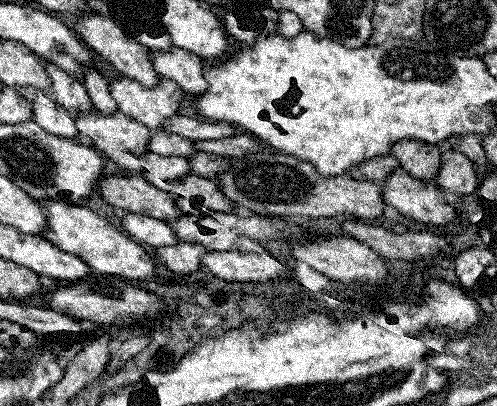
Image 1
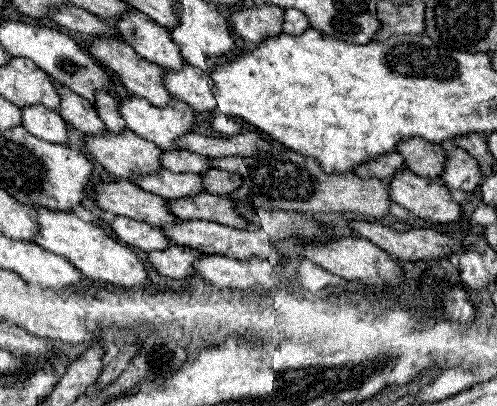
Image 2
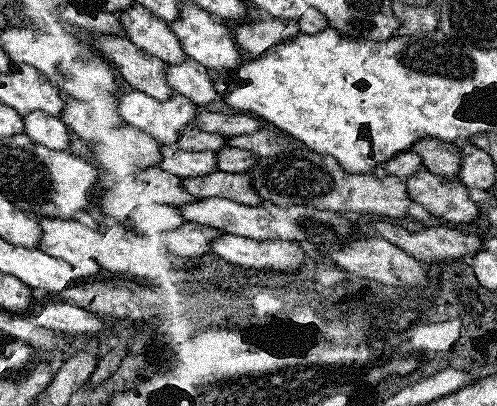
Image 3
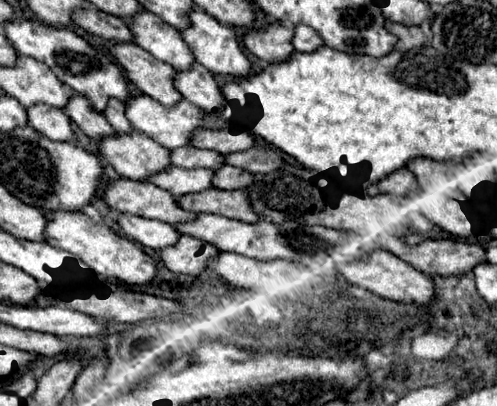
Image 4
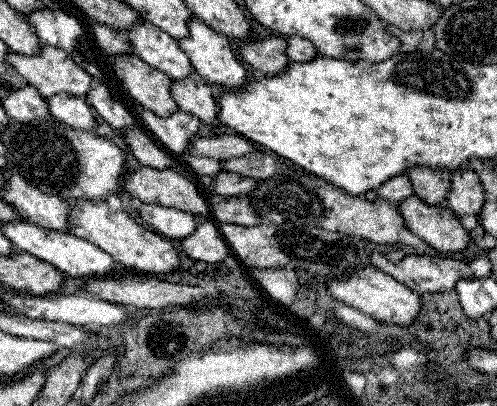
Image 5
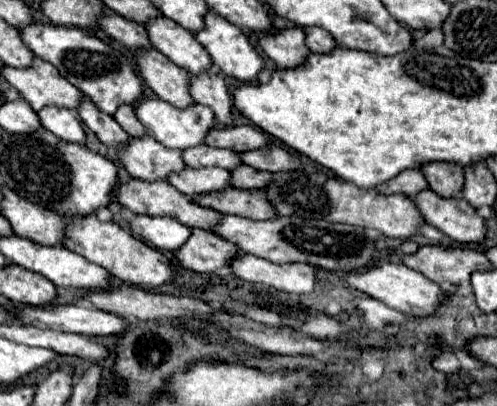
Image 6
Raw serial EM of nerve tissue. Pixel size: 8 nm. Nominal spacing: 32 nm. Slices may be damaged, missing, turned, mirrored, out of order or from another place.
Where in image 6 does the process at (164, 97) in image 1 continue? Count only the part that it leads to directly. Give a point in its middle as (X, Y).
(177, 129)

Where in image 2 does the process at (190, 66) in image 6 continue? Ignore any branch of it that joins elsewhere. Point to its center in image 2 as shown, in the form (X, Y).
(152, 41)

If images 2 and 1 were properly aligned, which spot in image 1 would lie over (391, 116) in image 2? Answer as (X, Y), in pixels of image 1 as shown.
(389, 120)

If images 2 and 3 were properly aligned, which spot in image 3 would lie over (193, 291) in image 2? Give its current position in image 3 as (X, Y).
(202, 266)

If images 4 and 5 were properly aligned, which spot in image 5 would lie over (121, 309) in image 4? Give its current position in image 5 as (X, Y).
(138, 296)

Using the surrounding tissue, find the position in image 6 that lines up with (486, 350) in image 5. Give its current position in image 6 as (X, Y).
(496, 341)

